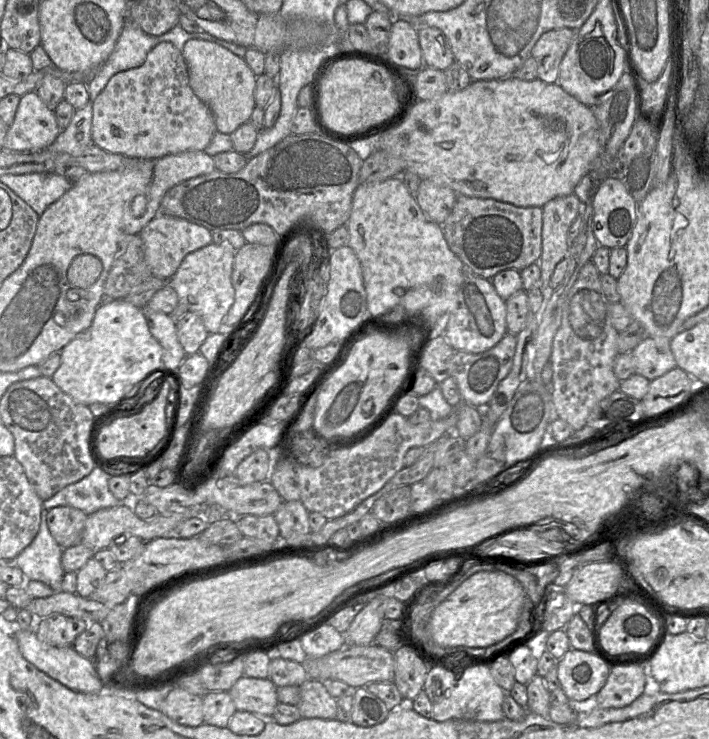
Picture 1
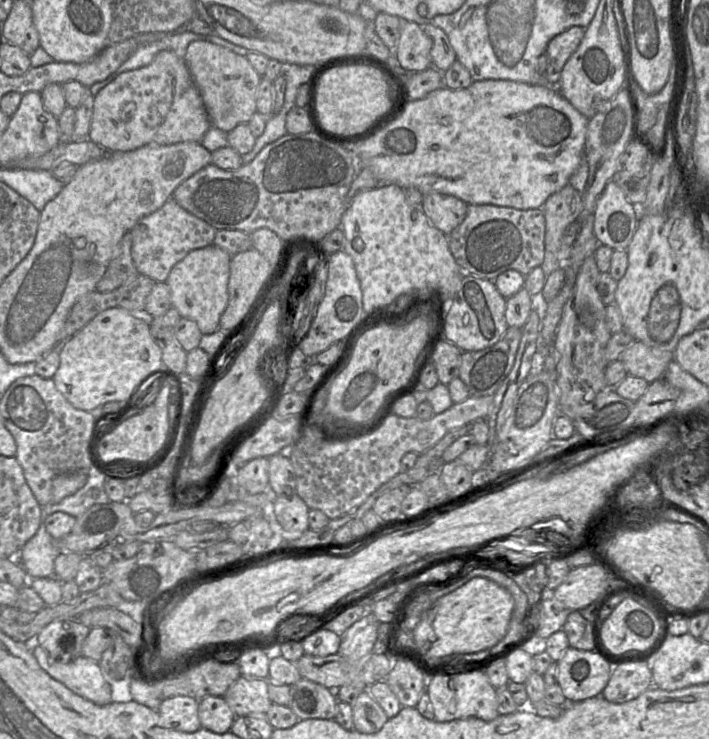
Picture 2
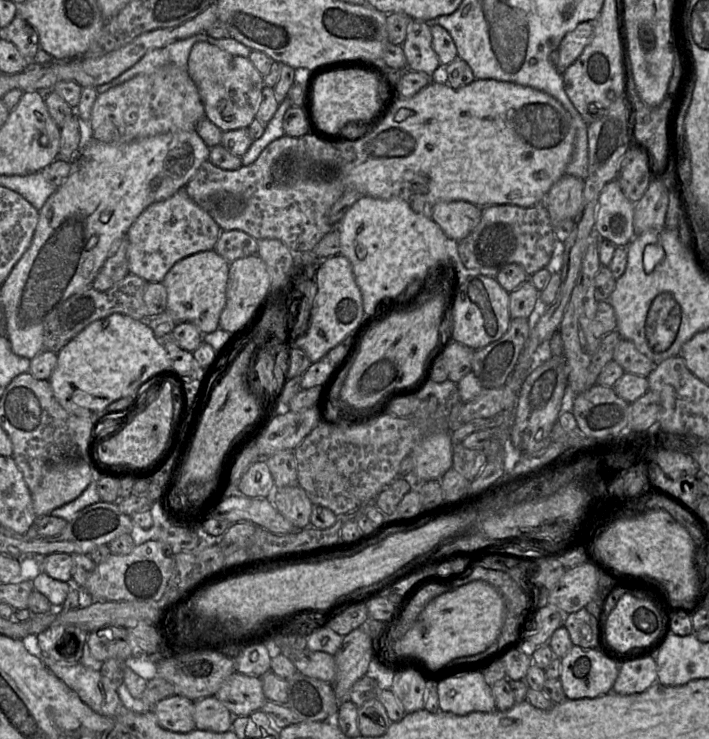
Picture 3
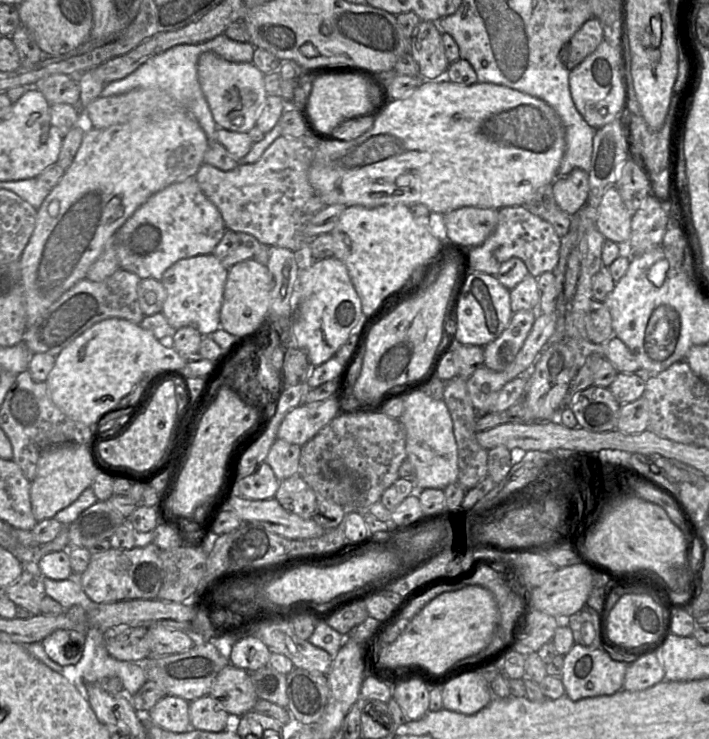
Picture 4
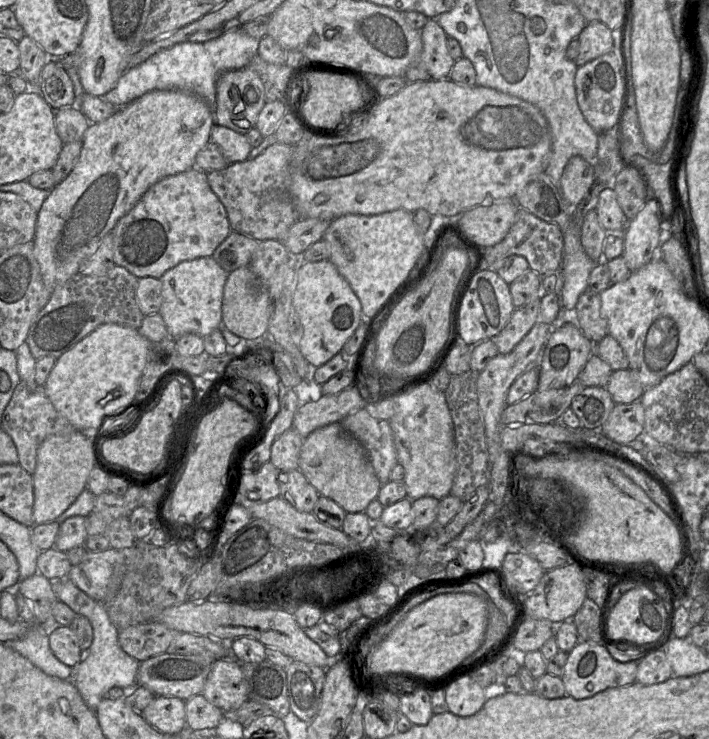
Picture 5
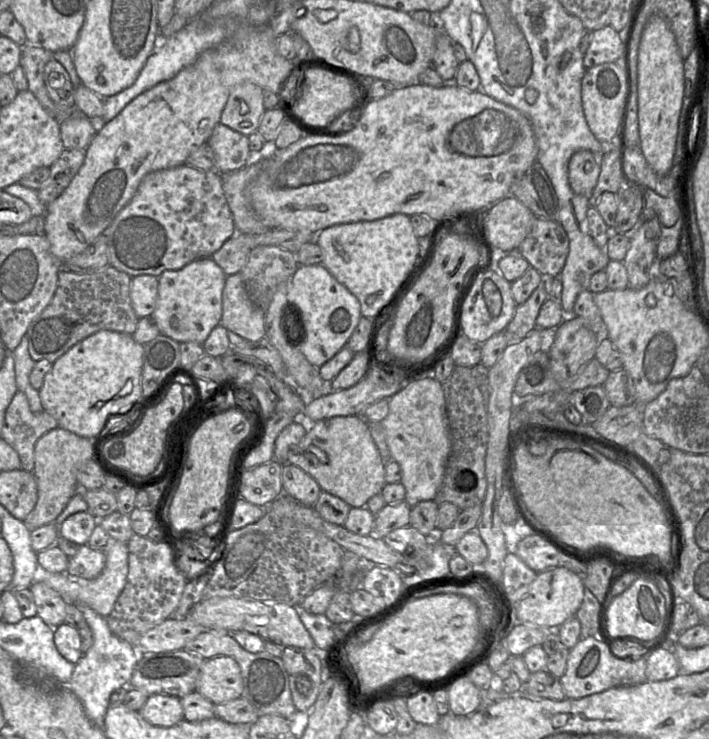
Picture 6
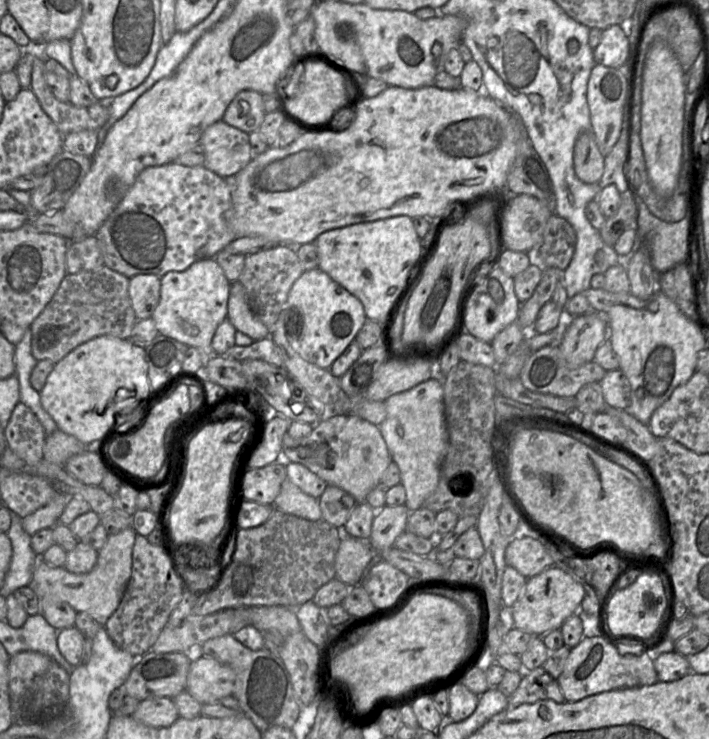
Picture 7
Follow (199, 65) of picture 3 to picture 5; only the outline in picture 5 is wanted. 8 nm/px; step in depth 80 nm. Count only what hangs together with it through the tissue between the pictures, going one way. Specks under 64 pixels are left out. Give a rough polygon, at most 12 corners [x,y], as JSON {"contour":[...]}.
{"contour":[[244,67],[219,74],[215,124],[246,135],[266,103]]}

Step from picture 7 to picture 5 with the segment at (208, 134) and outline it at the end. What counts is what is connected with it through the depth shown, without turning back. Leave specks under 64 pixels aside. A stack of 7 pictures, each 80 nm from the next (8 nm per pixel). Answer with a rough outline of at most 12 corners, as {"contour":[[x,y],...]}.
{"contour":[[218,124],[211,141],[228,164],[247,160],[246,135]]}

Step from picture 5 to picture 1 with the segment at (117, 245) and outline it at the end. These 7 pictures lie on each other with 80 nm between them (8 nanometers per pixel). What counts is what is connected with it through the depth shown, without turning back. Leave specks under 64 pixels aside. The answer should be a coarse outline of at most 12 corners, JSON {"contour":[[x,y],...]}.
{"contour":[[159,213],[139,233],[152,276],[169,281],[211,231]]}

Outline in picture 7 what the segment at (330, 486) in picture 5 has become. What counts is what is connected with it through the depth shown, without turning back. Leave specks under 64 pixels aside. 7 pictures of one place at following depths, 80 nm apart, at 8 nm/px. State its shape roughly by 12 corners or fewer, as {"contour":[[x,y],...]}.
{"contour":[[355,415],[282,437],[282,452],[357,503],[392,461],[378,426]]}

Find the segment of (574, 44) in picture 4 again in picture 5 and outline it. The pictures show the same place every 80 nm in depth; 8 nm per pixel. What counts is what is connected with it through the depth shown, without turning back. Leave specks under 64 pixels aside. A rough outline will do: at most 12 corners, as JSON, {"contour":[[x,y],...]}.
{"contour":[[587,22],[578,35],[579,67],[611,51],[612,30]]}

